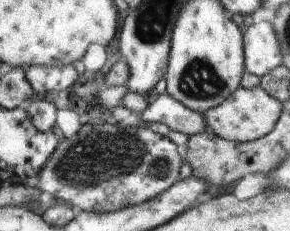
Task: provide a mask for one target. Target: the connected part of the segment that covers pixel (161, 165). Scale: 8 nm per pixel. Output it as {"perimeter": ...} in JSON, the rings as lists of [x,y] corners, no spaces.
{"perimeter":[[[84,124],[70,137],[59,135],[55,150],[38,170],[35,188],[74,210],[113,212],[148,201],[168,189],[179,179],[181,165],[176,145],[148,126]]]}

